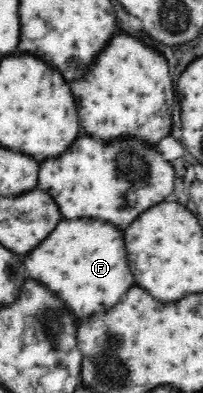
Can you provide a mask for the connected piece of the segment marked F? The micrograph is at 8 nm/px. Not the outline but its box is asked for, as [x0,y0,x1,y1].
[23,218,135,320]

